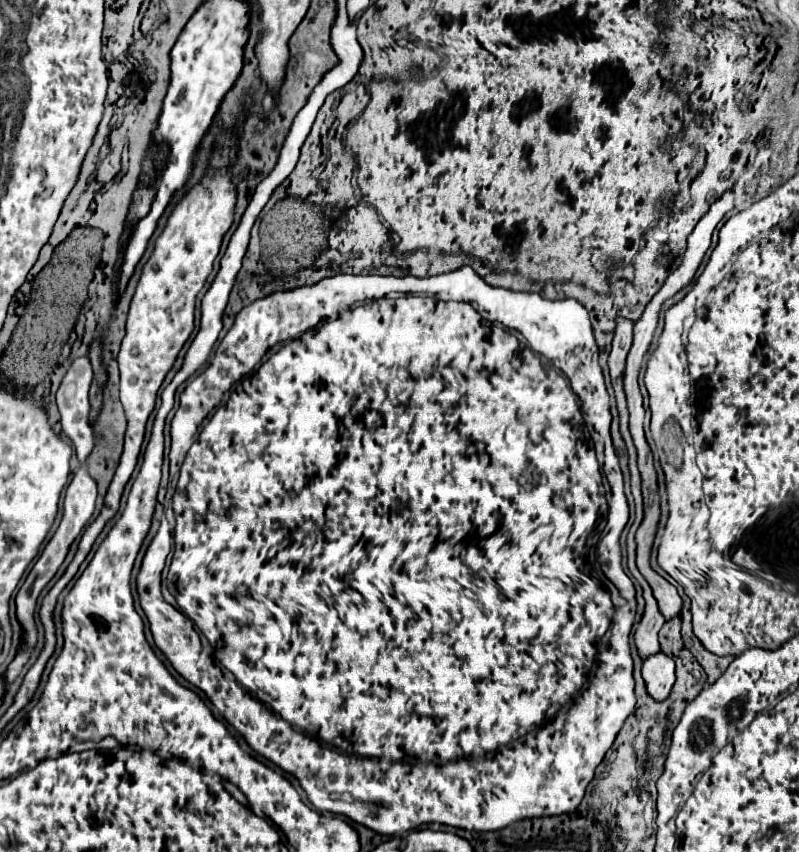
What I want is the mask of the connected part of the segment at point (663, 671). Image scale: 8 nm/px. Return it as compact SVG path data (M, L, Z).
M663 651L651 655L643 663L643 679L647 683L647 691L653 699L667 699L673 683L675 683L675 661Z

